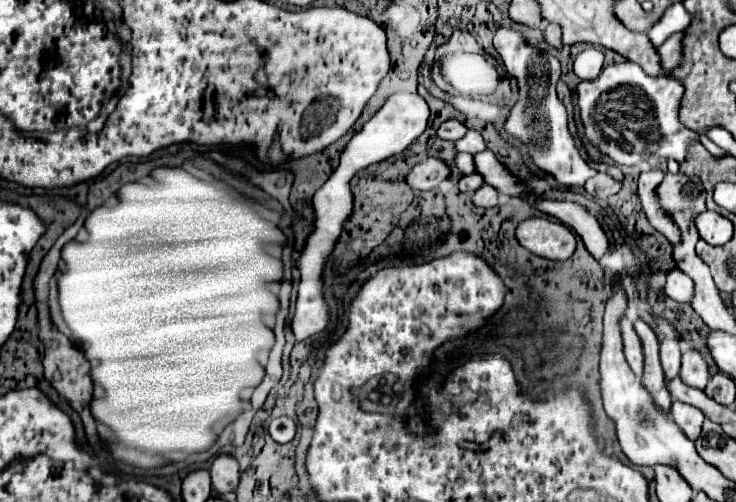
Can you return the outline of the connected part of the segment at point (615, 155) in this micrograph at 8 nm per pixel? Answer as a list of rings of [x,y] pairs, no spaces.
[[[631,61],[609,65],[599,77],[579,81],[575,87],[585,137],[591,139],[599,153],[611,157],[619,165],[635,165],[651,155],[683,163],[687,143],[691,139],[699,141],[699,135],[677,119],[683,91],[685,87],[677,79],[651,77]]]

